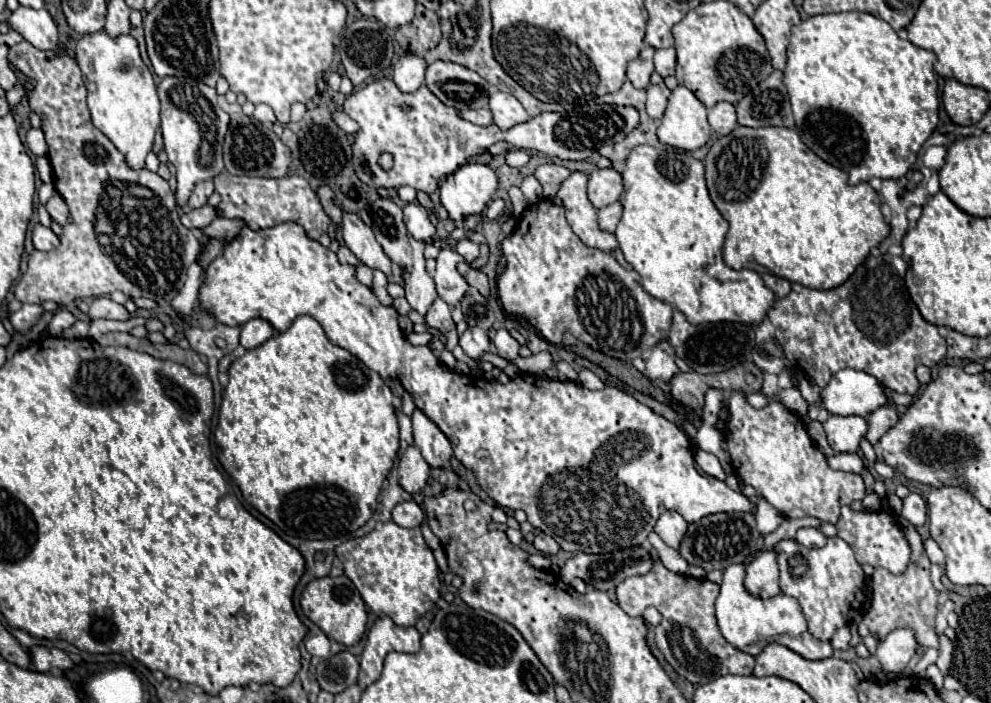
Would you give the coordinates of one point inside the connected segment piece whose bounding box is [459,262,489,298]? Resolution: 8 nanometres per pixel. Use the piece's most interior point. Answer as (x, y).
(475, 278)

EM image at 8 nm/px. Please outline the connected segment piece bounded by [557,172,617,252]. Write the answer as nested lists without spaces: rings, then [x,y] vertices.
[[[571,172],[569,178],[561,182],[557,196],[563,202],[567,222],[579,240],[603,252],[613,252],[617,248],[617,240],[613,234],[599,230],[597,210],[587,198],[587,180],[587,174]]]

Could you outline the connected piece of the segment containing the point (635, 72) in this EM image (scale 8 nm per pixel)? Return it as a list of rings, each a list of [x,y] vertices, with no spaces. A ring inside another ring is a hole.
[[[645,46],[641,54],[629,62],[627,66],[627,78],[635,88],[647,88],[649,86],[649,76],[653,74],[653,52],[655,48]]]

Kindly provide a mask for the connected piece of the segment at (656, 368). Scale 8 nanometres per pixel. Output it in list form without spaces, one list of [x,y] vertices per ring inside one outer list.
[[[663,340],[651,350],[645,372],[651,380],[661,380],[661,382],[669,382],[679,372],[675,364],[675,350],[671,348],[669,342]]]

